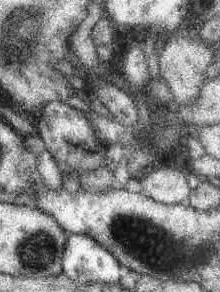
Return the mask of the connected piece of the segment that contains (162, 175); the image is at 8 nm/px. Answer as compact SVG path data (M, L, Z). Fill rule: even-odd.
M160 165L138 180L141 192L147 197L164 204L186 204L191 189L186 181L186 174L178 169Z

